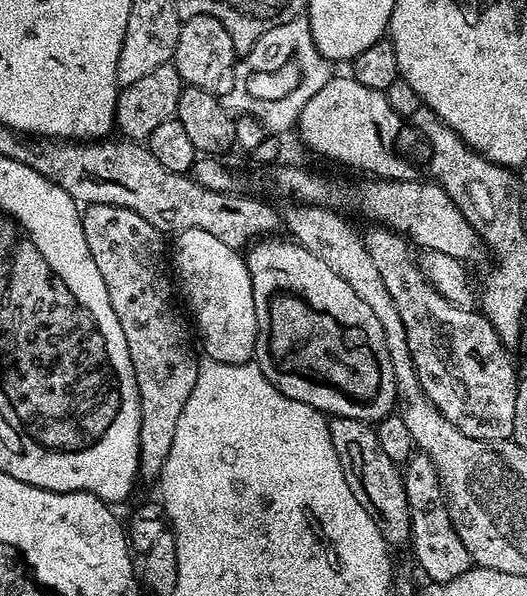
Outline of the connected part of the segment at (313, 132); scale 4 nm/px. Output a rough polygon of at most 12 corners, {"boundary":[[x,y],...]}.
{"boundary":[[332,77],[296,132],[318,155],[412,179],[385,94]]}

